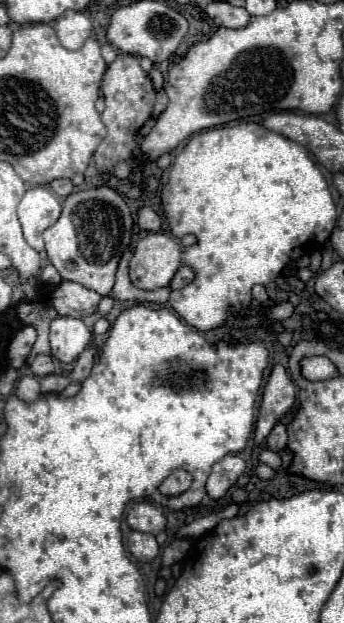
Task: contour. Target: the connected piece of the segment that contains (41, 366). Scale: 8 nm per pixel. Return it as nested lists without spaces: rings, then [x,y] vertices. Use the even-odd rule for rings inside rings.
[[[38,355],[38,357],[34,357],[34,361],[30,363],[30,371],[32,371],[36,377],[44,377],[44,375],[52,373],[52,371],[54,371],[52,357],[50,357],[50,355]]]

